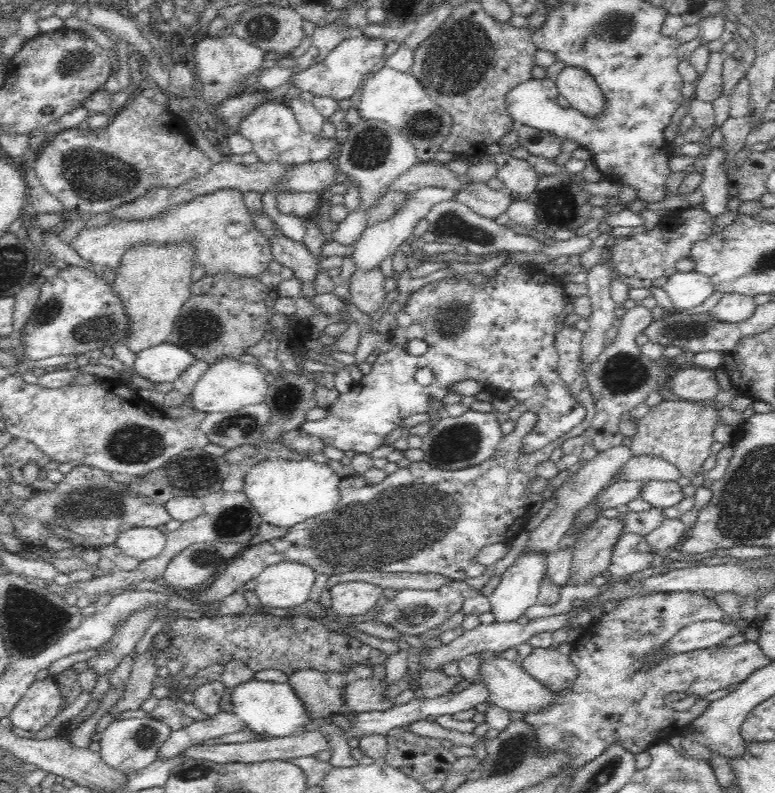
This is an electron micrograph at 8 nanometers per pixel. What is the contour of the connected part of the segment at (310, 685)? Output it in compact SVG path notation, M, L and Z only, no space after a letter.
M300 670L289 677L288 684L303 703L310 722L318 722L344 712L343 689L349 681L345 674Z

